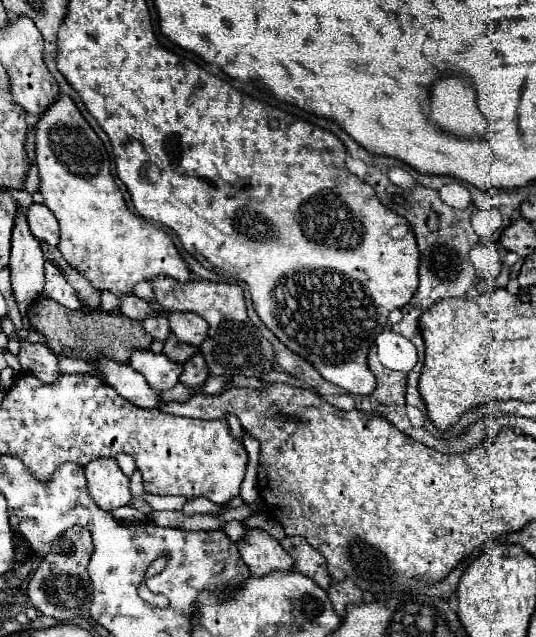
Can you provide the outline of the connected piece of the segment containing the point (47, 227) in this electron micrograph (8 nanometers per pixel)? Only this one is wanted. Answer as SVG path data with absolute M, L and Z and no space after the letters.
M33 203L27 209L27 223L29 223L29 231L39 241L45 241L47 245L53 245L53 247L59 243L59 221L45 205Z

